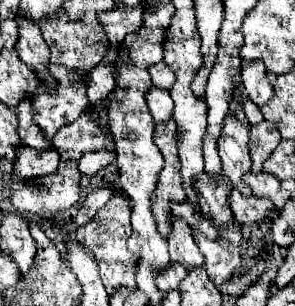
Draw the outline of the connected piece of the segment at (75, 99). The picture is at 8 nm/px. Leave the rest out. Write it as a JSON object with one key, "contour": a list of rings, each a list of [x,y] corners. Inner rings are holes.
{"contour":[[[50,63],[50,75],[58,81],[58,89],[50,93],[42,87],[32,101],[34,119],[48,141],[52,141],[52,137],[60,127],[78,119],[80,113],[88,107],[86,75],[78,75],[74,71],[68,71],[52,63]]]}

